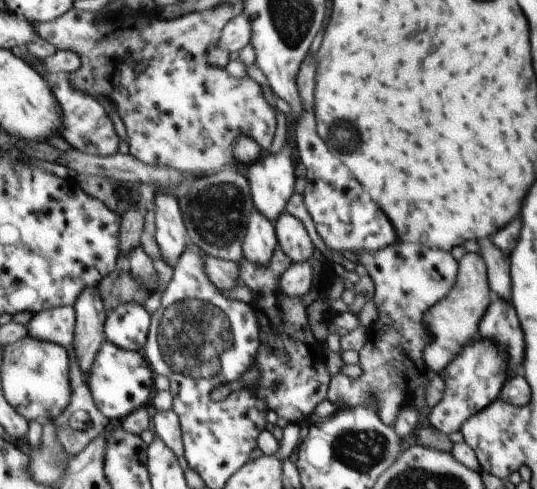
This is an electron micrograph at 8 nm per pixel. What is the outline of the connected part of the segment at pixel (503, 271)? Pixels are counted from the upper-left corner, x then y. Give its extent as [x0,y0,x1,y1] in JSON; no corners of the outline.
[479,238,511,298]

